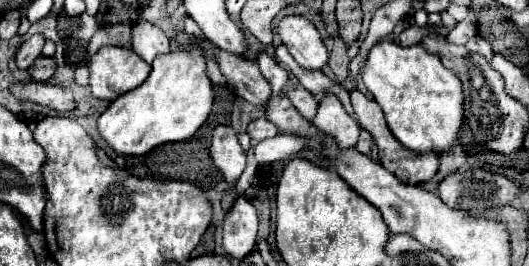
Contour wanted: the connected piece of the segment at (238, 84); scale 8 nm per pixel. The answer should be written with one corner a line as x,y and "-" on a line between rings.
214,49
214,55
228,85
246,101
264,107
270,97
270,85
262,77
258,63
248,57
238,57
236,53
226,53
224,49

